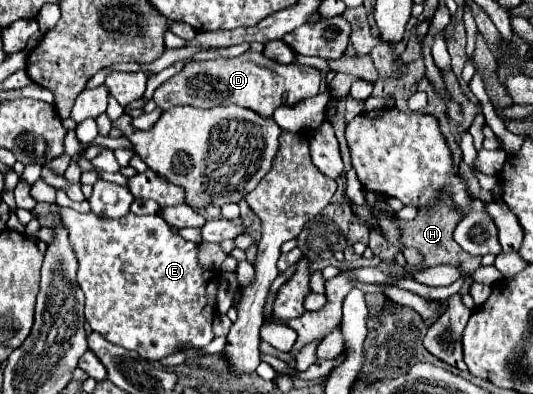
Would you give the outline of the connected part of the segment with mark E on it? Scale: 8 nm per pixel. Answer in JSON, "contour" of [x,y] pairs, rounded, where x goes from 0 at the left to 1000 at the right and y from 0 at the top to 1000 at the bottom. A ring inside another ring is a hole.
{"contour":[[[69,515],[62,530],[66,551],[92,541],[107,541],[129,581],[129,607],[148,657],[144,708],[163,754],[159,810],[174,840],[182,840],[216,876],[227,876],[242,891],[257,891],[280,916],[298,916],[347,881],[385,881],[400,865],[403,850],[396,825],[403,805],[411,708],[400,688],[373,678],[373,627],[366,617],[347,612],[295,546],[238,541],[223,556],[201,556],[182,551],[178,541],[156,546],[137,530],[111,525],[103,515]]]}

